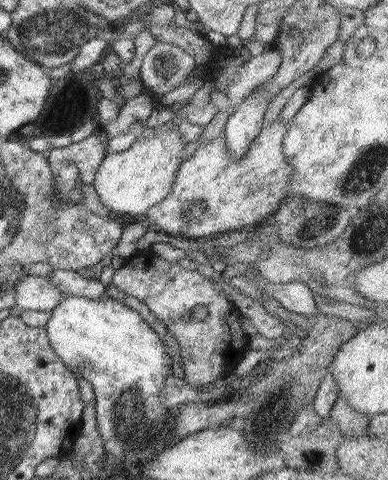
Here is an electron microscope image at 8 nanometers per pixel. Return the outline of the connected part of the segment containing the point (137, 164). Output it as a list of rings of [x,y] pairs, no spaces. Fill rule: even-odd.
[[[176,126],[169,131],[158,130],[151,137],[137,139],[127,151],[108,153],[92,183],[99,200],[114,214],[146,215],[150,207],[165,199],[173,189],[175,173],[186,160],[185,147],[188,143]]]

